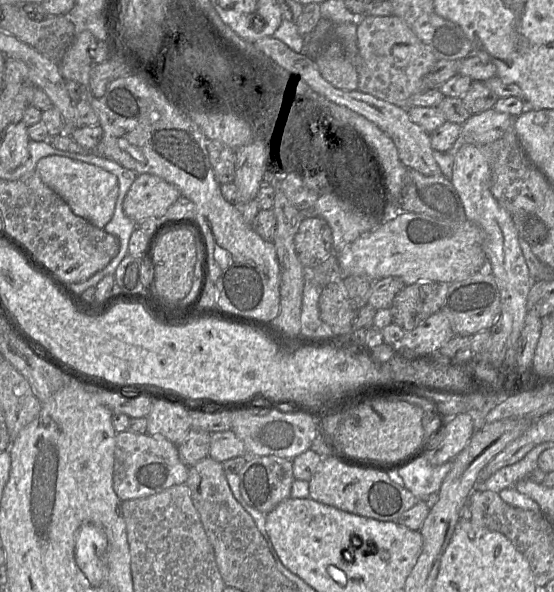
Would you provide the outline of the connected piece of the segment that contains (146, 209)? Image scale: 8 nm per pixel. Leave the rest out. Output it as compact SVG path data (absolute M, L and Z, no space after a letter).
M149 173L137 174L130 186L124 202L123 211L133 222L142 222L148 218L162 218L168 208L181 196L180 191L164 179Z

